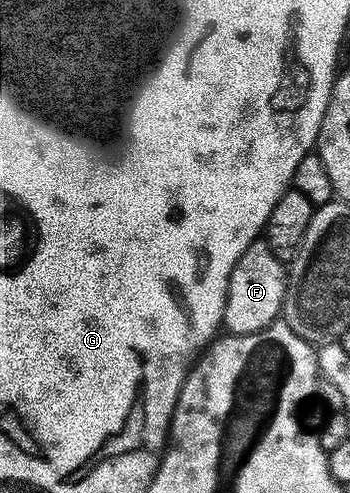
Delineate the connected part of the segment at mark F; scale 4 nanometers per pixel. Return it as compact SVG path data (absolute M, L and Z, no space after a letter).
M274 253L254 254L244 257L235 265L235 273L231 275L231 282L227 286L227 303L223 309L222 325L227 334L261 332L276 321L283 310L284 293L289 286L284 264L282 266L274 258Z

